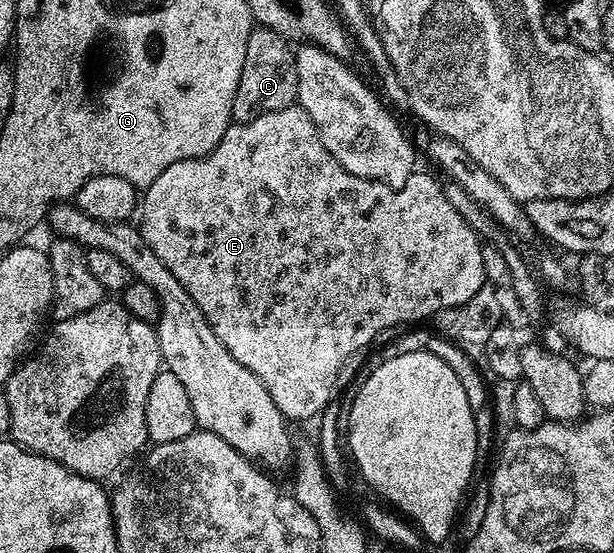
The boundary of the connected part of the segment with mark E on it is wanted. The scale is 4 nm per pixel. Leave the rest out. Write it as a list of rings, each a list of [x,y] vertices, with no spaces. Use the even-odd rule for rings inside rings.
[[[293,105],[274,113],[262,113],[262,117],[254,117],[254,121],[249,123],[232,123],[222,141],[218,141],[216,148],[204,158],[183,159],[170,165],[170,169],[165,169],[158,176],[158,181],[143,188],[142,202],[138,207],[138,226],[146,237],[146,245],[158,253],[158,261],[162,261],[162,265],[166,265],[166,269],[182,281],[182,289],[194,297],[194,305],[202,309],[202,317],[210,321],[210,329],[214,329],[218,341],[230,349],[230,357],[234,357],[238,365],[246,365],[246,369],[250,369],[250,373],[266,385],[266,393],[270,393],[284,417],[288,421],[312,419],[333,402],[336,374],[355,351],[362,350],[371,339],[378,338],[383,331],[399,323],[416,325],[419,319],[431,320],[442,309],[470,301],[470,297],[486,285],[481,238],[453,208],[449,193],[440,188],[441,180],[435,174],[420,174],[414,173],[406,185],[395,188],[350,173],[332,156],[330,149],[322,145],[322,137],[314,121],[310,121],[310,113],[299,105]]]

